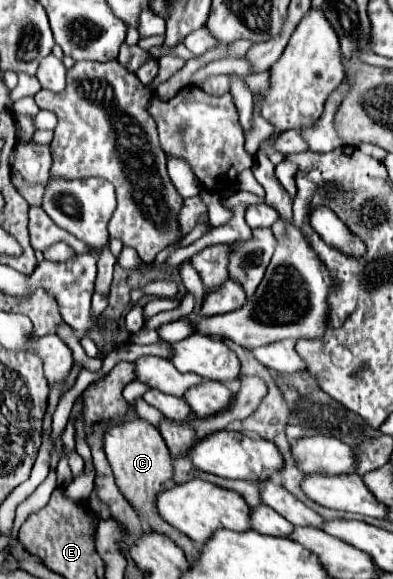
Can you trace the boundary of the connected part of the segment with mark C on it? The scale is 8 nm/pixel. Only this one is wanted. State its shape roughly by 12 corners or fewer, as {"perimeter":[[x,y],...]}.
{"perimeter":[[151,423],[111,425],[105,453],[115,483],[155,533],[195,561],[199,547],[161,519],[155,499],[173,459]]}

